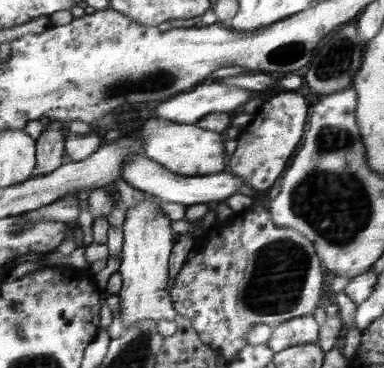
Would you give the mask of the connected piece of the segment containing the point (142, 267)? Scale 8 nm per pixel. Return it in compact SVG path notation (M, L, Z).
M159 197L144 199L136 207L127 210L125 229L125 247L122 256L120 273L124 278L122 295L122 317L126 328L144 322L144 319L177 320L180 312L176 310L175 301L171 295L171 258L174 255L178 241L174 237L172 218L162 211L162 200Z

